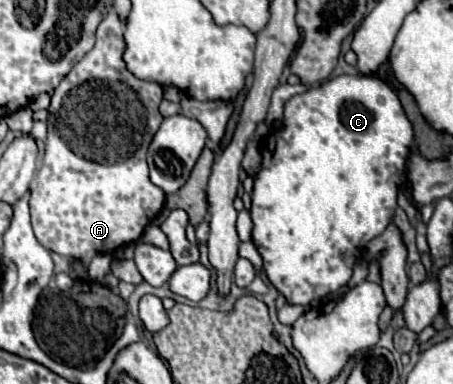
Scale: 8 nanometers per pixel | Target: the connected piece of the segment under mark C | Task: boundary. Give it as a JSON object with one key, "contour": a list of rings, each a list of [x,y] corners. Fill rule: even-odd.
{"contour":[[[338,76],[330,82],[324,82],[318,88],[310,88],[308,92],[294,96],[286,108],[284,108],[284,124],[276,132],[274,150],[268,150],[268,146],[262,146],[262,168],[254,178],[254,192],[252,192],[252,220],[254,220],[254,244],[258,246],[258,252],[264,260],[264,270],[268,274],[268,280],[280,290],[288,302],[302,304],[302,306],[318,306],[318,300],[328,296],[328,292],[338,290],[340,286],[346,286],[352,276],[354,262],[362,256],[364,244],[368,244],[372,238],[384,232],[384,228],[392,222],[394,208],[396,208],[396,194],[398,186],[404,180],[406,170],[406,158],[410,155],[412,146],[412,124],[404,114],[404,108],[396,96],[396,92],[382,82],[380,78],[372,76]]]}

